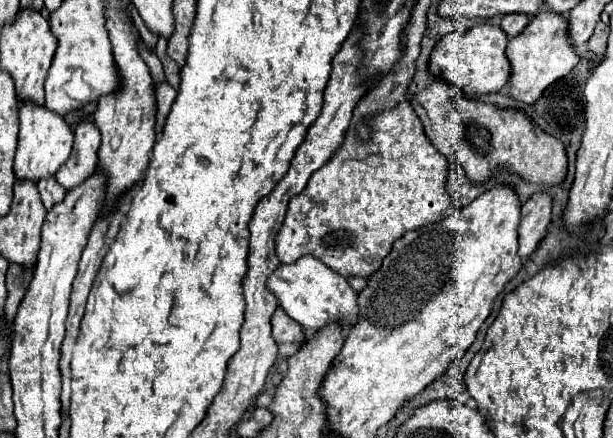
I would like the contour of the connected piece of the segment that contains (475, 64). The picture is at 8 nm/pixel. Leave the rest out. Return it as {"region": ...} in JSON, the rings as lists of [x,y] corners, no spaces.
{"region":[[[487,23],[473,25],[463,33],[449,33],[435,45],[429,57],[429,71],[437,79],[445,79],[453,87],[461,89],[467,97],[497,93],[509,79],[509,61],[505,57],[507,41],[509,39],[501,27]]]}

